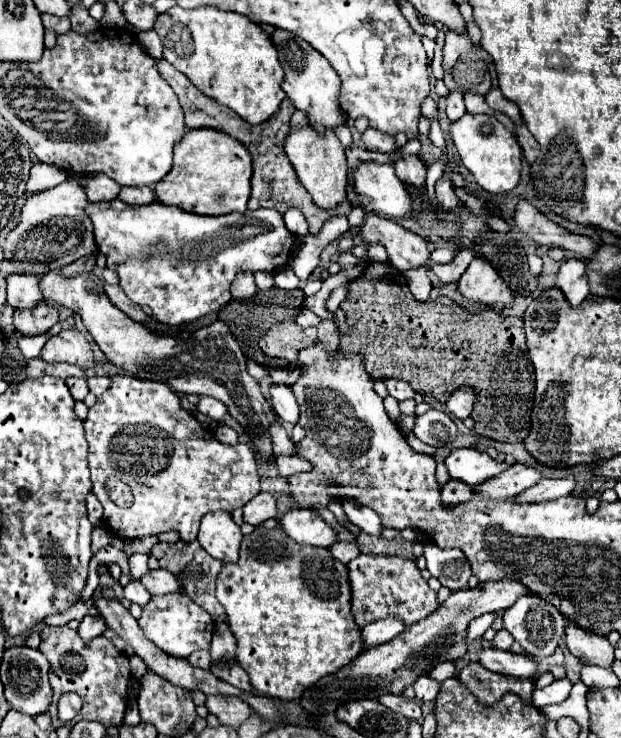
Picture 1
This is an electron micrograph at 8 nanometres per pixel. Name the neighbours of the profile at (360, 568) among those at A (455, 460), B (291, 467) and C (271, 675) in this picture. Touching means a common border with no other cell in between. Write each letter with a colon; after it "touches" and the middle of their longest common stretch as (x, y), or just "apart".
A: apart
B: apart
C: touches (350, 598)

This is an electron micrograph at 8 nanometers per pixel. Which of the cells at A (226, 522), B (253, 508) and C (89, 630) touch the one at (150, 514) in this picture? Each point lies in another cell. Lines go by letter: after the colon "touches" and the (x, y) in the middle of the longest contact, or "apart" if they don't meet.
A: touches (204, 515)
B: touches (251, 499)
C: apart

